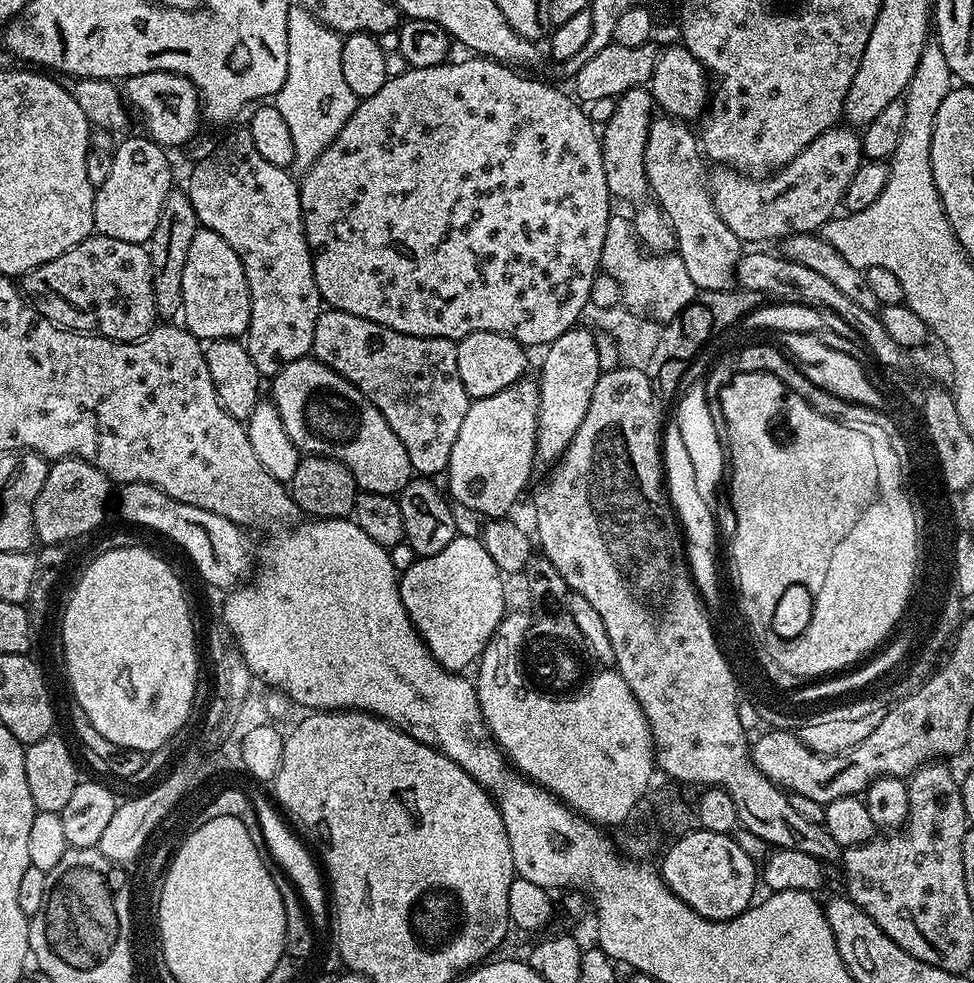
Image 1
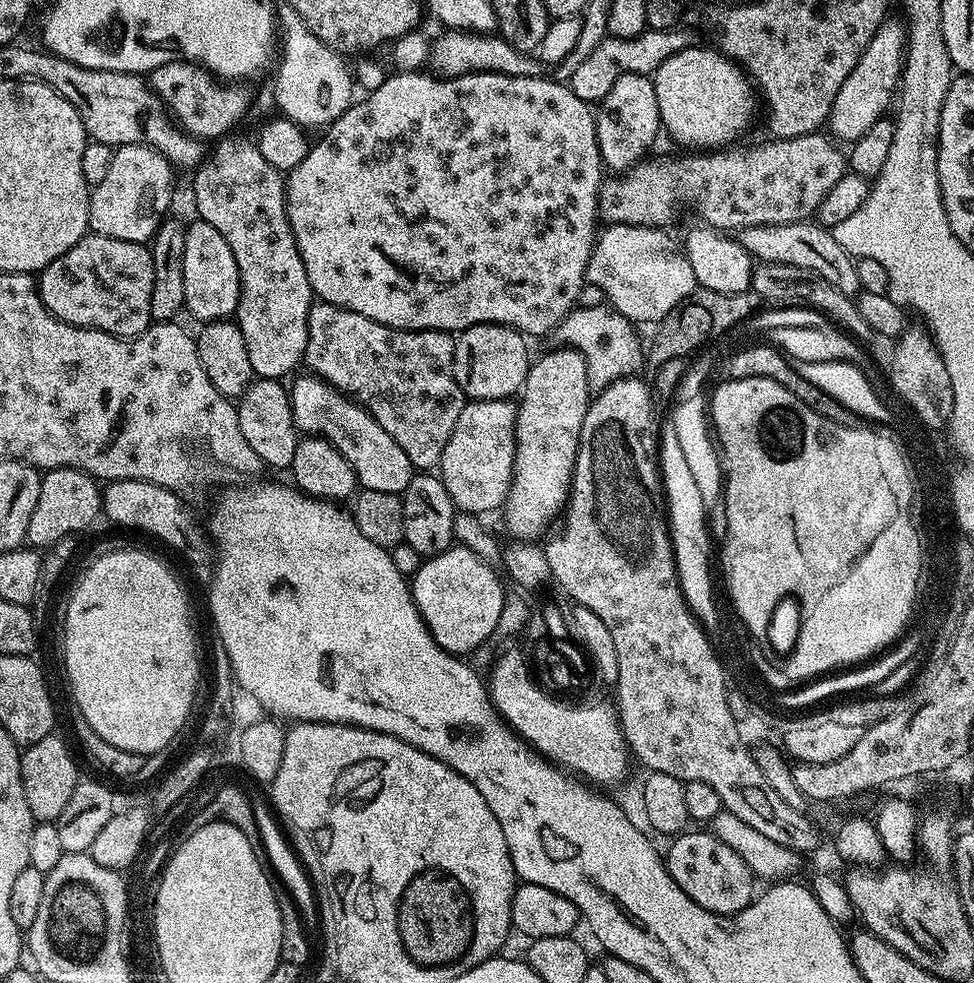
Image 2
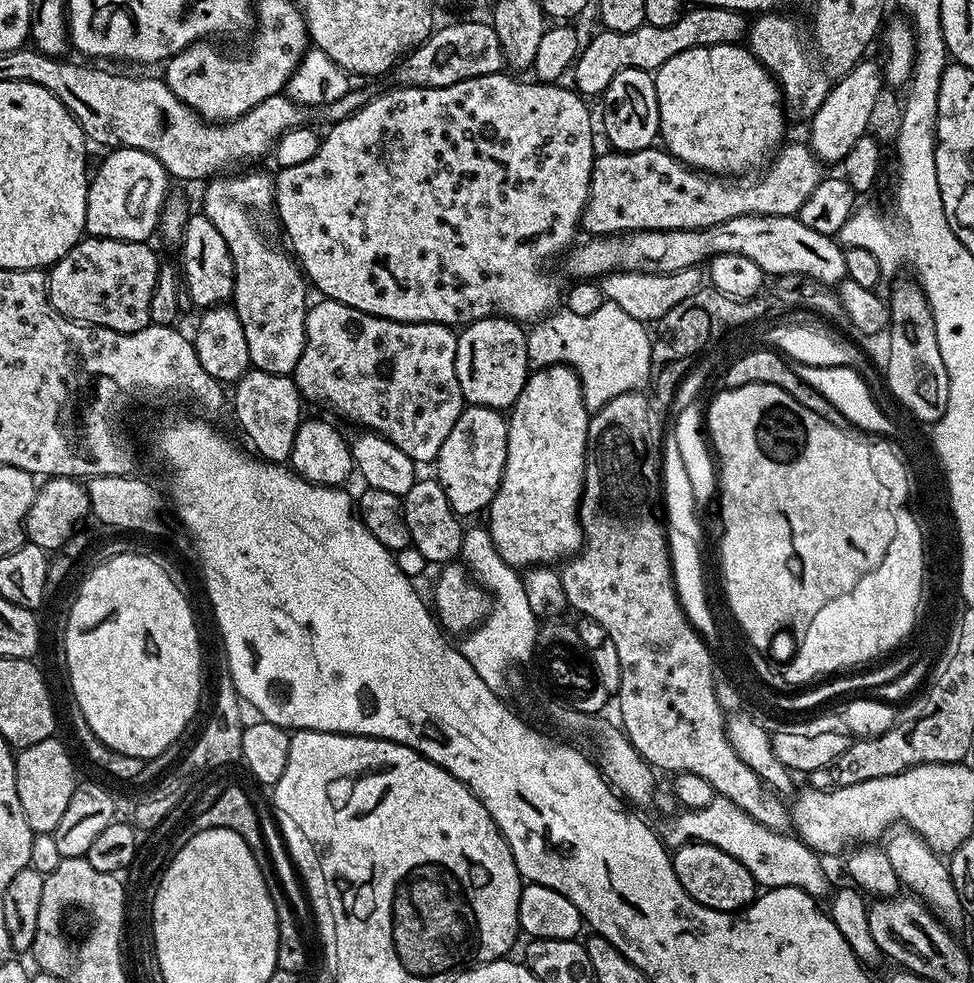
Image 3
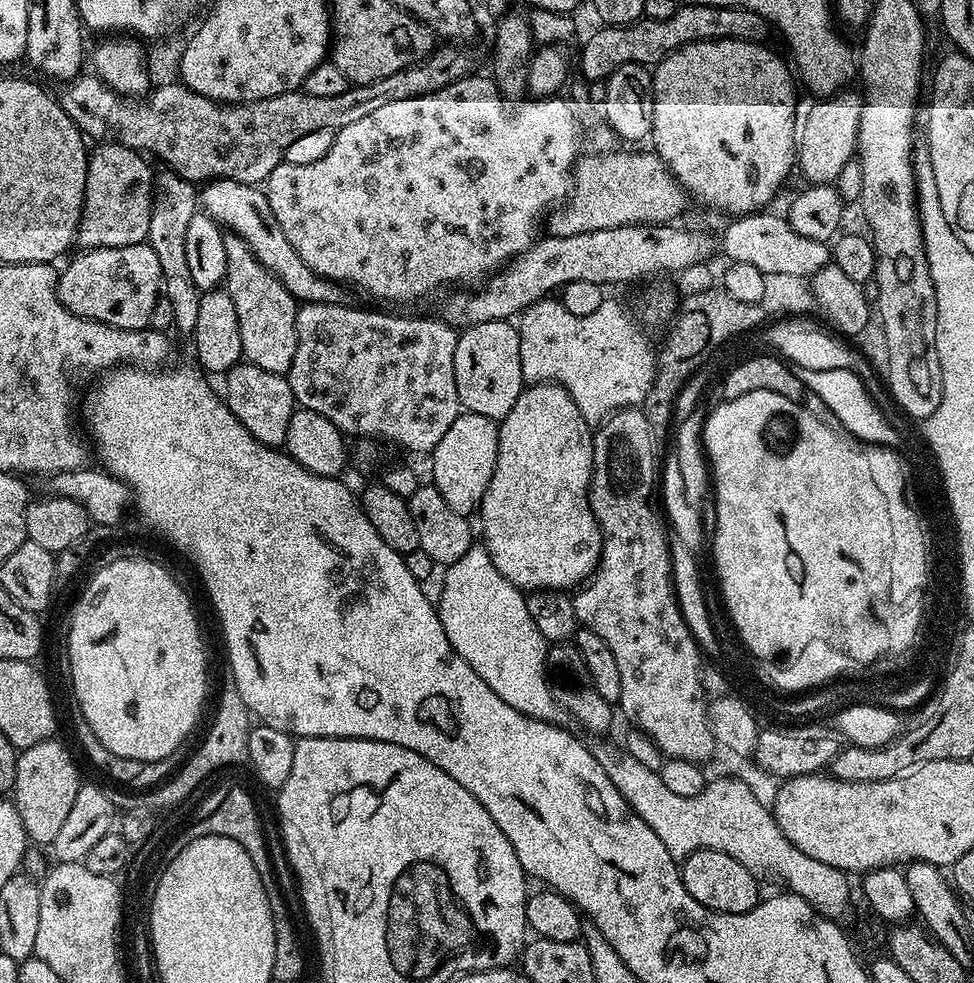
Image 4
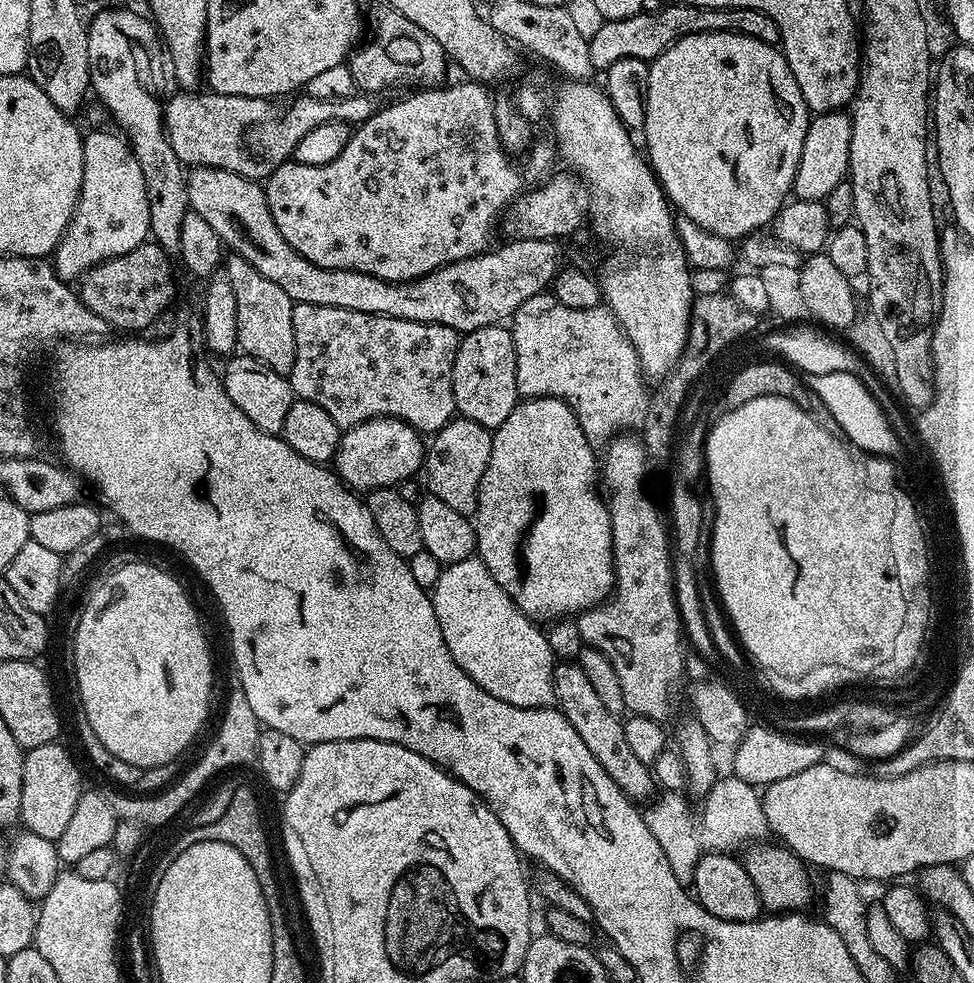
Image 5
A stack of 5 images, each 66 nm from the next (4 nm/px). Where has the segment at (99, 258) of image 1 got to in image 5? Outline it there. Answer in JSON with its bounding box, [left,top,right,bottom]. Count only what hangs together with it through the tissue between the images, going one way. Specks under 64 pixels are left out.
[78,242,176,334]

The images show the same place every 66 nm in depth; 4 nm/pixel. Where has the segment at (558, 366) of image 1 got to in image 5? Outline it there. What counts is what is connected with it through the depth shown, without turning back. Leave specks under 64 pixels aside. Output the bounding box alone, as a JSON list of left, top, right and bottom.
[474,398,614,622]

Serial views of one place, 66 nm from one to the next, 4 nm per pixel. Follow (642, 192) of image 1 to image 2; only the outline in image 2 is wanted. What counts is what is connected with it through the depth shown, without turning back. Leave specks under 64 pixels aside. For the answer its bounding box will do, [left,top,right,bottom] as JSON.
[596,74,660,174]

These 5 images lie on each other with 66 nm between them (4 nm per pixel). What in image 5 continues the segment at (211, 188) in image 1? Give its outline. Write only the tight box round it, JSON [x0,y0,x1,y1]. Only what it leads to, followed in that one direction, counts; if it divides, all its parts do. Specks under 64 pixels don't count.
[226,255,294,376]

